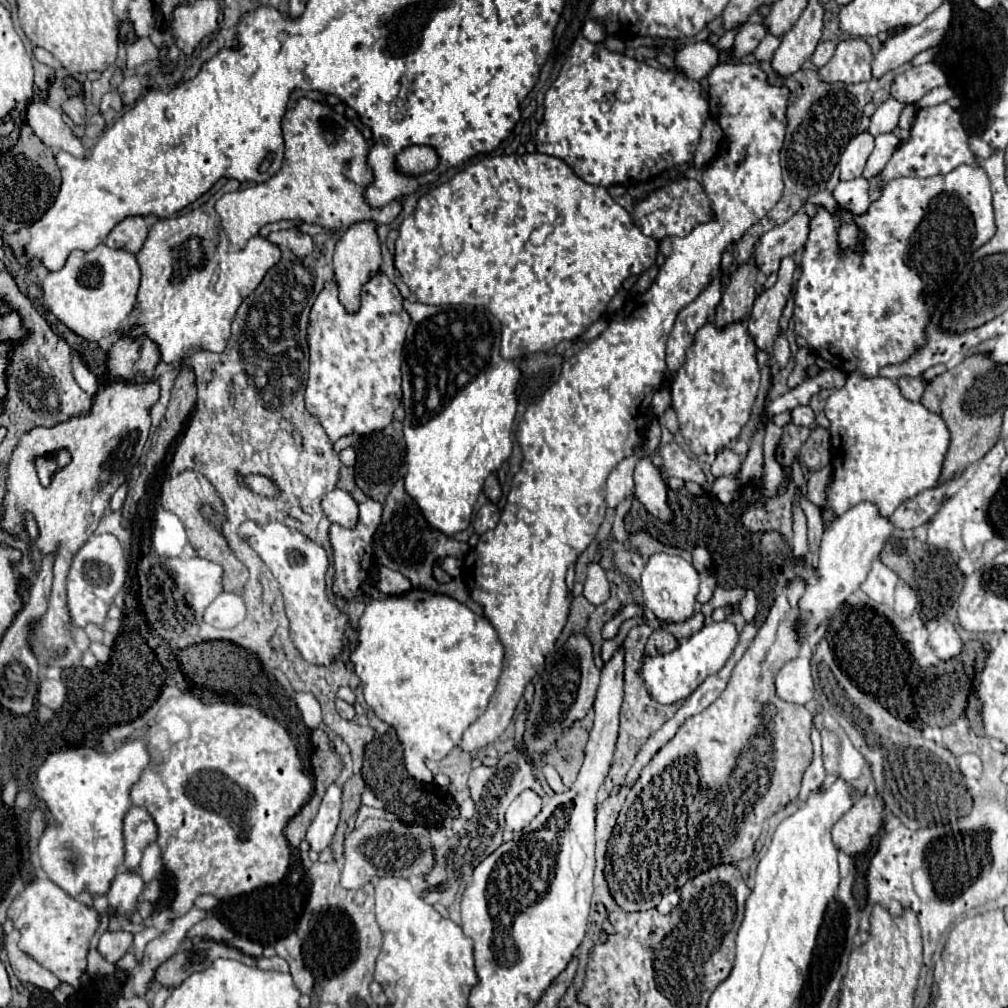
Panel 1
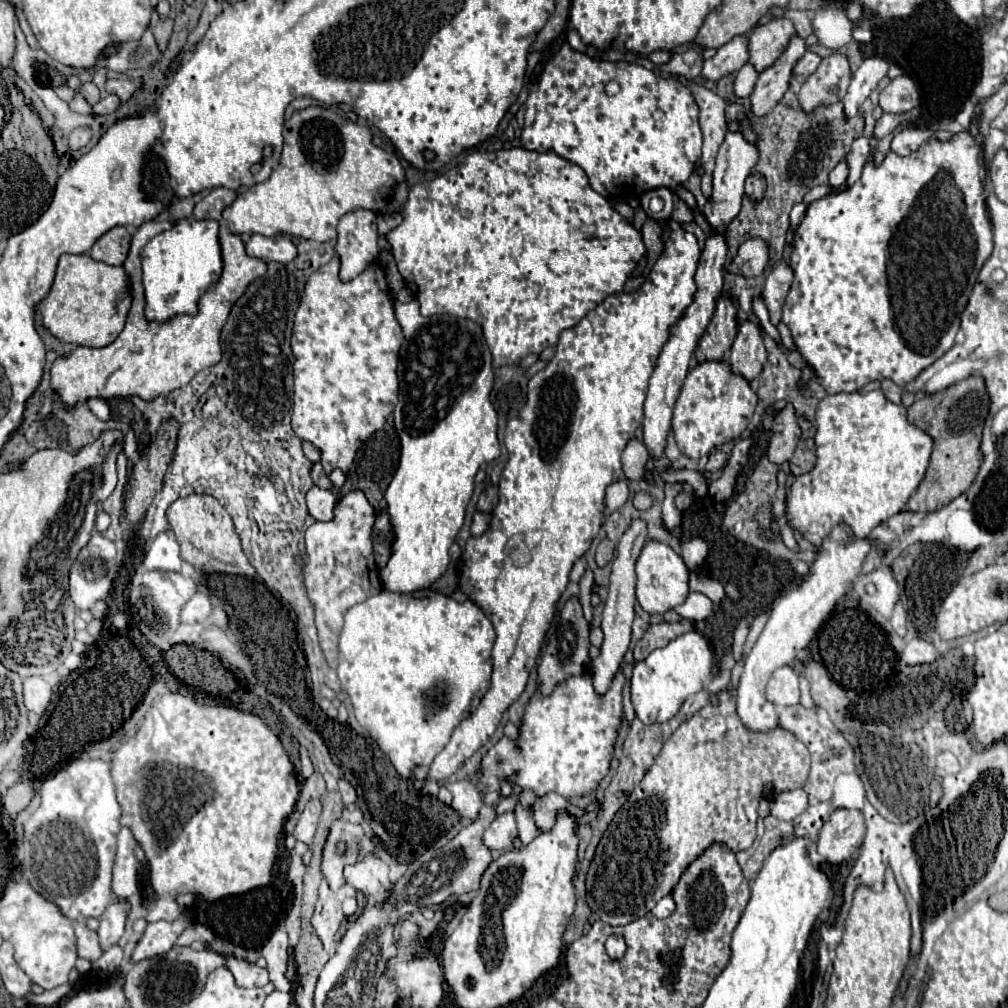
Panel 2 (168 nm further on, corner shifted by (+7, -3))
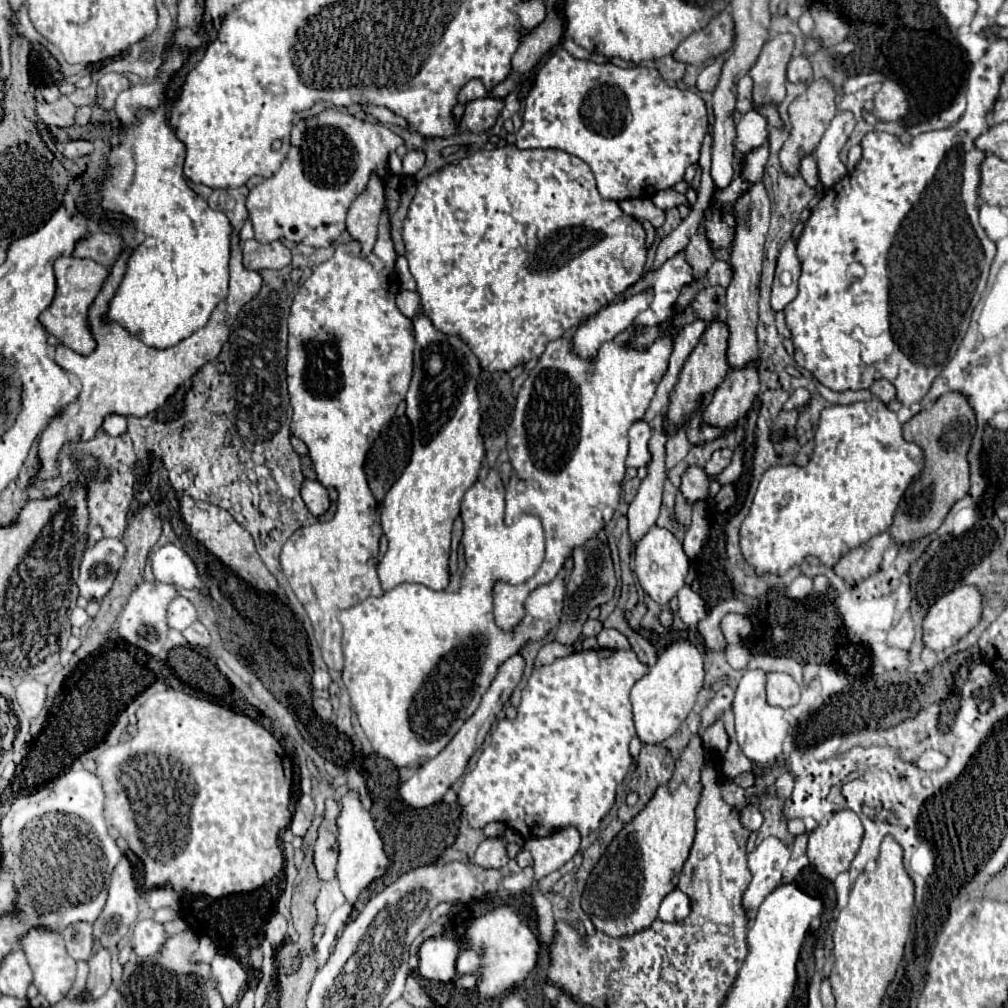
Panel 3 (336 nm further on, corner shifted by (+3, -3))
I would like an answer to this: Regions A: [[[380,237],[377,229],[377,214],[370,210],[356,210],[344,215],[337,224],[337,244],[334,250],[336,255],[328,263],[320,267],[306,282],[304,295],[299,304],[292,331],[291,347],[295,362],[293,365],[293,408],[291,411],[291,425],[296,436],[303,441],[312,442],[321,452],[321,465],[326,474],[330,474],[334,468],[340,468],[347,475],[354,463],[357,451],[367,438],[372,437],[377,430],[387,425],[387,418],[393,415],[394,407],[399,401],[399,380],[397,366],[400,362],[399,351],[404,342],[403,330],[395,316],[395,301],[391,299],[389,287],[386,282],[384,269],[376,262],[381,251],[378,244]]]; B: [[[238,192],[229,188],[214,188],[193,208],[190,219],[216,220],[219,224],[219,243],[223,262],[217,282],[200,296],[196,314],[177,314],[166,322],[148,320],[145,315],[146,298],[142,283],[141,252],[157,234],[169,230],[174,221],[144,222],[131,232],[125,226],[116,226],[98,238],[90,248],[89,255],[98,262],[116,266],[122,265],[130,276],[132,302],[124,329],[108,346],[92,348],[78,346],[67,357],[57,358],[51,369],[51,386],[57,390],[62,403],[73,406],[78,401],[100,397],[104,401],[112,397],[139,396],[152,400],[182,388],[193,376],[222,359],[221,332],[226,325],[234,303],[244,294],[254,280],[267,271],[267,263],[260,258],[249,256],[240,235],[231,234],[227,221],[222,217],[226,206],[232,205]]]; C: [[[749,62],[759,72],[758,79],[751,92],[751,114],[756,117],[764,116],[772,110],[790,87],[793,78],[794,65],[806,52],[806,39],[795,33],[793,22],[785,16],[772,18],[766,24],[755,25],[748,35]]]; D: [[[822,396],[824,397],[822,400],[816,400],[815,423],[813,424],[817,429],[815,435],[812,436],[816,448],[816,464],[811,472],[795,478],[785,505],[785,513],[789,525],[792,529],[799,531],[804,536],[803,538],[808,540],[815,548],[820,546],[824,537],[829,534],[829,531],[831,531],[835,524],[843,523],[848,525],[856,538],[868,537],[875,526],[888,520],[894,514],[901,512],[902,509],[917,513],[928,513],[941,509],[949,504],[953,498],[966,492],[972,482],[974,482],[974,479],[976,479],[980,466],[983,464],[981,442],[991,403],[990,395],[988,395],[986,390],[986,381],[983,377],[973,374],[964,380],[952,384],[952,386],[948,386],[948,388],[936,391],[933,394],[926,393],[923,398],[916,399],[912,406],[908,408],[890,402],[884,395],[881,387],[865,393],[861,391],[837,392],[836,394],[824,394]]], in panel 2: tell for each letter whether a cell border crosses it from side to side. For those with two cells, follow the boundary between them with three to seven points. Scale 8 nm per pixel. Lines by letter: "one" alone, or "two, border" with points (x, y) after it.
A: two, border (335, 255), (339, 260), (338, 276), (344, 281), (358, 275), (373, 261), (375, 262)
B: two, border (132, 232), (129, 249), (123, 264)
C: two, border (795, 33), (789, 38), (778, 57), (759, 73)
D: two, border (907, 408), (907, 417), (933, 440), (933, 448), (923, 478), (903, 505), (903, 509)

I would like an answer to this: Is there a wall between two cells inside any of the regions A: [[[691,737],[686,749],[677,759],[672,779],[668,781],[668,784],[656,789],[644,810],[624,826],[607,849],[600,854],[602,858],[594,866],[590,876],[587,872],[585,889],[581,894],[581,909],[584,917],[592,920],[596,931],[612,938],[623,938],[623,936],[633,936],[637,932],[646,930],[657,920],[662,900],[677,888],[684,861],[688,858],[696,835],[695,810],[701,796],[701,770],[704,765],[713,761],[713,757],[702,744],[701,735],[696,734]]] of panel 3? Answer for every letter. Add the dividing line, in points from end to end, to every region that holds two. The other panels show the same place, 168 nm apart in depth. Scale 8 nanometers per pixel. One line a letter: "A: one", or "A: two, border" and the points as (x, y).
A: one

